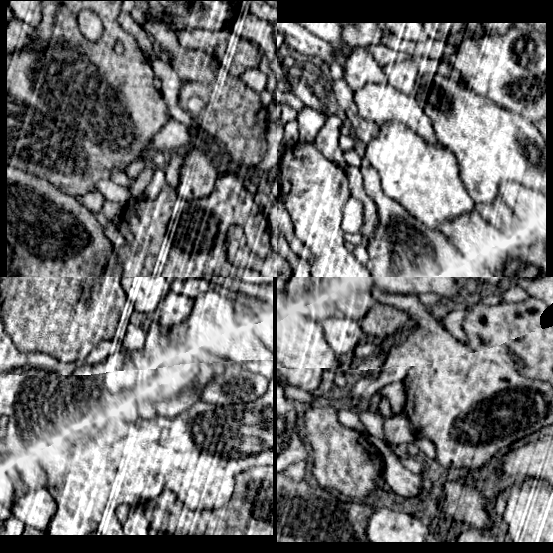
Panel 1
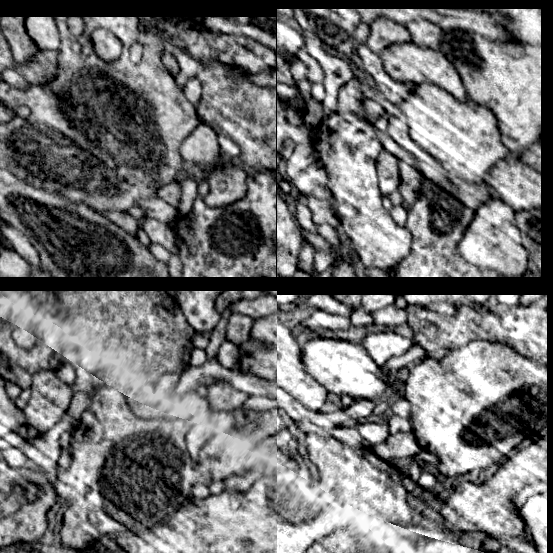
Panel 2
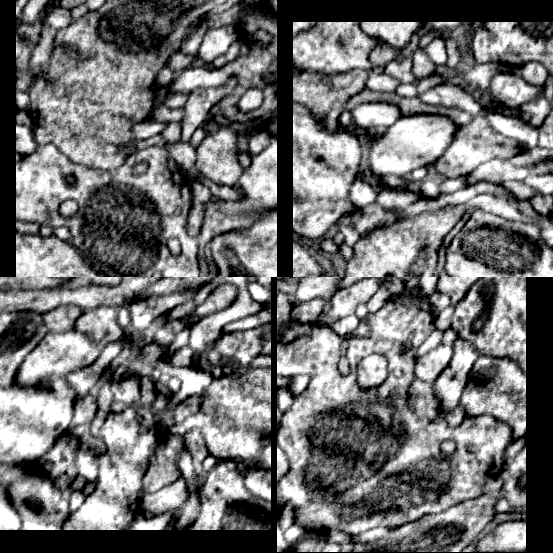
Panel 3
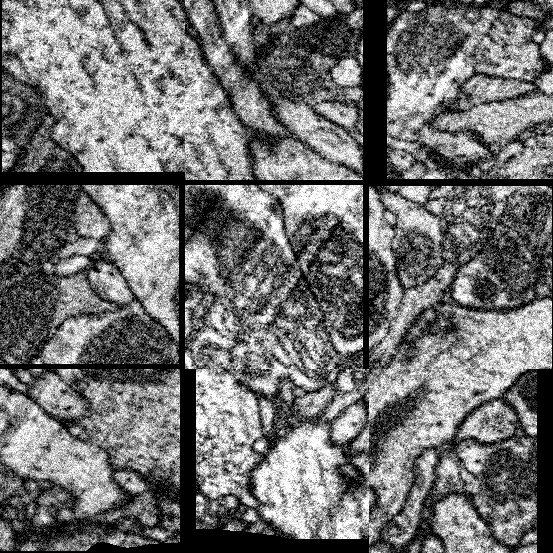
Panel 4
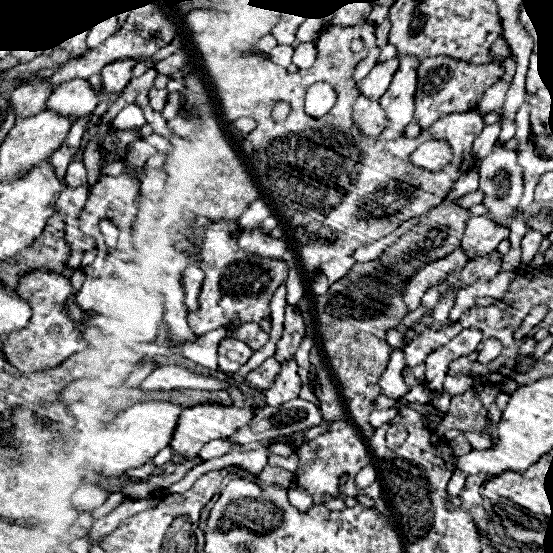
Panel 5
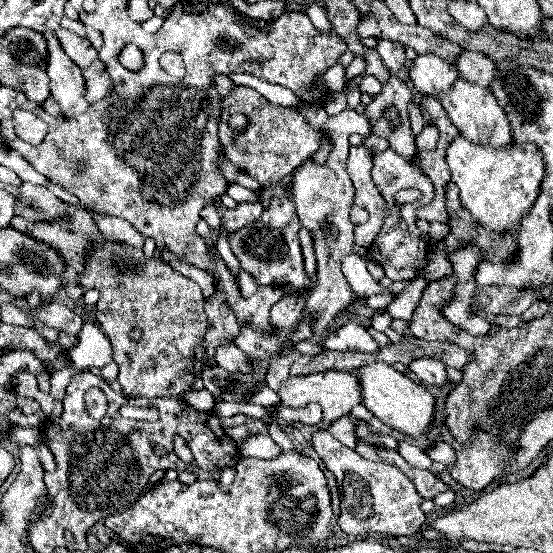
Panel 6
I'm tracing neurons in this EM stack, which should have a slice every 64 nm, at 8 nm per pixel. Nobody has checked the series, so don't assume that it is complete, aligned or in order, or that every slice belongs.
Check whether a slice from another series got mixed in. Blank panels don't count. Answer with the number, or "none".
4

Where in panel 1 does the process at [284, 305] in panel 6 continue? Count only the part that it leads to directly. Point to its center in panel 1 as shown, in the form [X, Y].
[196, 285]

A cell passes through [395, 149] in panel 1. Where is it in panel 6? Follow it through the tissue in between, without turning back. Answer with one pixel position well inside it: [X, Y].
[500, 184]

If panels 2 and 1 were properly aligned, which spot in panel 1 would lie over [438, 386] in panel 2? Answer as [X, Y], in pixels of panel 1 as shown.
[435, 377]

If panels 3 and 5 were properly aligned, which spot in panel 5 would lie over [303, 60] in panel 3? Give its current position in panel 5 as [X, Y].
[20, 355]

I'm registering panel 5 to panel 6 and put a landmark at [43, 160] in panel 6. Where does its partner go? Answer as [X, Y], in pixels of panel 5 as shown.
[423, 191]

